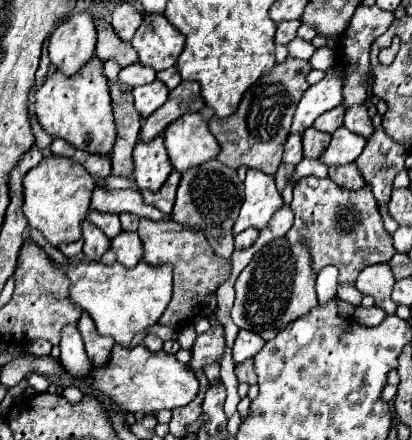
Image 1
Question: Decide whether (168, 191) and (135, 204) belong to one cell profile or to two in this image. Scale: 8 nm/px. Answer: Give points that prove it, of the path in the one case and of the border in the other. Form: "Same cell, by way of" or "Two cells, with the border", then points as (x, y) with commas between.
Two cells, with the border (141, 192), (144, 201), (147, 202), (148, 205), (156, 206), (156, 209), (159, 209), (162, 213), (170, 215)

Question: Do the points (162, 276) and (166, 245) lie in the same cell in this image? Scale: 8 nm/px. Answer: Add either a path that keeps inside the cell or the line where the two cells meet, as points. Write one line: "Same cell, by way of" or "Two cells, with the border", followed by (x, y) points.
Two cells, with the border (143, 260), (150, 265), (160, 266), (169, 263), (173, 267), (173, 295), (170, 304), (166, 307), (162, 317), (160, 317), (159, 324)

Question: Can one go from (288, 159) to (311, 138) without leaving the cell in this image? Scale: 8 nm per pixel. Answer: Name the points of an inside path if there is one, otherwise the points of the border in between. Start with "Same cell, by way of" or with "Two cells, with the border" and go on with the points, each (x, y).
Two cells, with the border (301, 136), (303, 158)

